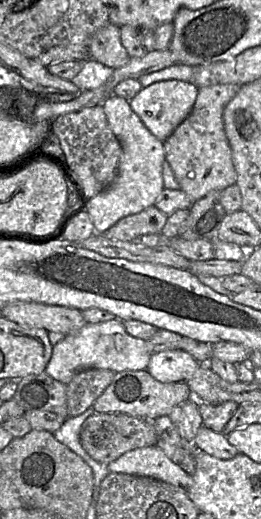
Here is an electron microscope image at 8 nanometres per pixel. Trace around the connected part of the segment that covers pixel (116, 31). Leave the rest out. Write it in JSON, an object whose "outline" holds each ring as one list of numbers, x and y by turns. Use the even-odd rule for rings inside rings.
{"outline":[[111,22,91,36,89,50,90,58,113,69,124,66,131,58,121,43,120,26]]}

